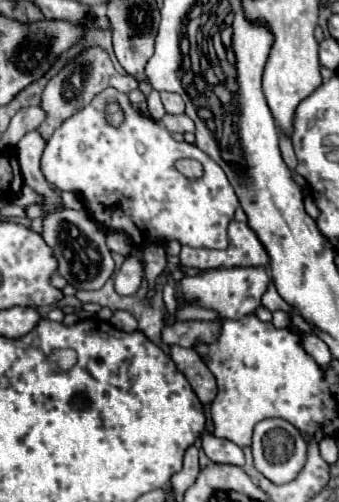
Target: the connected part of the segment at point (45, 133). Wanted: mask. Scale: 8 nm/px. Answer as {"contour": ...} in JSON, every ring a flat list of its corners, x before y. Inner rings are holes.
{"contour":[[93,48,93,50,85,50,81,52,81,56,77,56,73,62,69,62,49,84,47,88,43,90,43,96,41,96,41,108,45,110,45,120,41,122,41,126,37,128,39,134,43,136,43,140,49,140,51,134,55,132,55,128,59,128,67,118,71,118,75,112,79,112,81,108,85,108,95,94,99,94,103,88,107,86,113,86,121,92,131,92,135,88,139,88,139,80,129,76,129,74,119,74,107,52,101,50,101,48]]}

